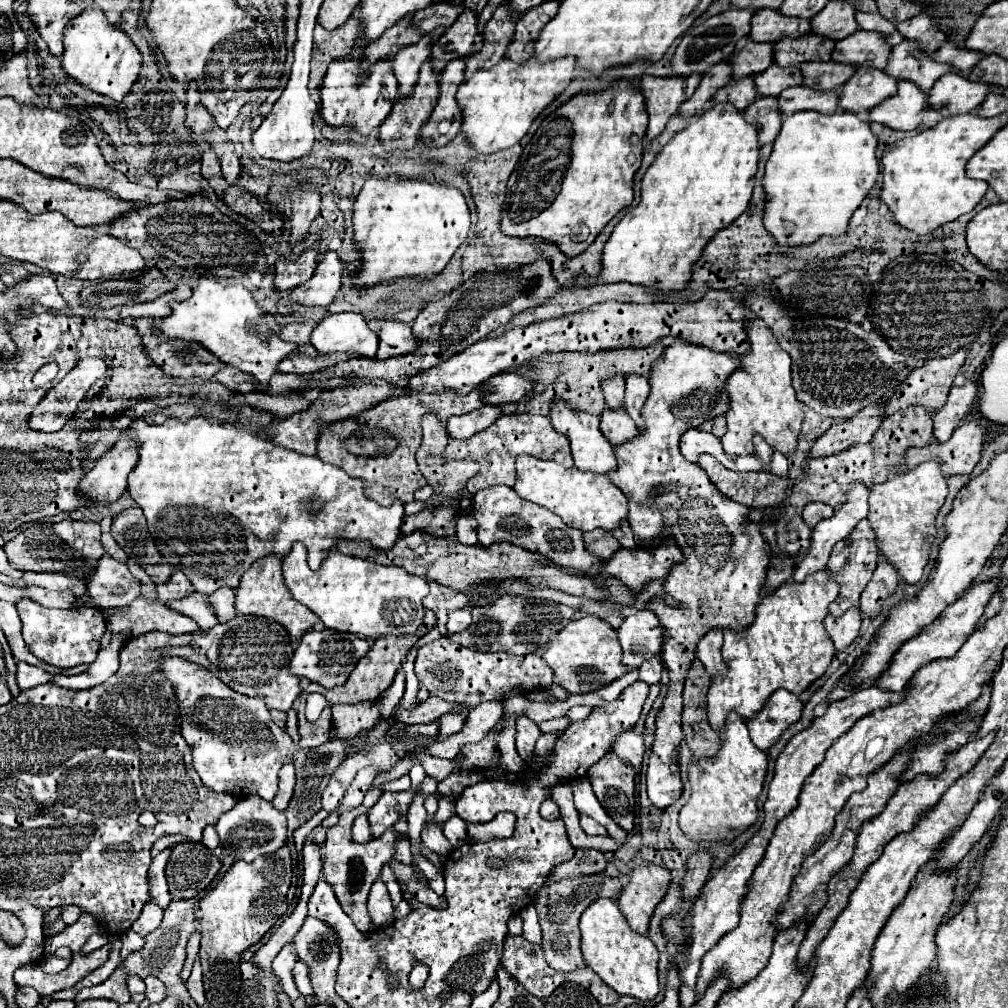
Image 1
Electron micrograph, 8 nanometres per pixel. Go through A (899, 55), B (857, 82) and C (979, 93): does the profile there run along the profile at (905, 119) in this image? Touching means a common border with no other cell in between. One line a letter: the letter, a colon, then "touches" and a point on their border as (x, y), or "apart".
A: touches (915, 84)
B: touches (887, 97)
C: touches (928, 100)

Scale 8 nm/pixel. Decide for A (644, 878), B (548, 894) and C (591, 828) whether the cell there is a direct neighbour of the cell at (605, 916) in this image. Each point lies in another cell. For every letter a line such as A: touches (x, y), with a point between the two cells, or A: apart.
A: touches (627, 920)
B: touches (589, 904)
C: apart

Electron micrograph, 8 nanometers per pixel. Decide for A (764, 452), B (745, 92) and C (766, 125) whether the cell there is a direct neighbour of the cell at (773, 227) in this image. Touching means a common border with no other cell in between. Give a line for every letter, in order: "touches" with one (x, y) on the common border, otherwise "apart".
A: apart
B: apart
C: touches (780, 128)

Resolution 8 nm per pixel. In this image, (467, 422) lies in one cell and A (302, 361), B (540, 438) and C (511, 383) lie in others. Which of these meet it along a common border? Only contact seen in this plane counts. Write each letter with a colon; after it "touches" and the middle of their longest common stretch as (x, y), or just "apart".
A: apart
B: touches (477, 432)
C: touches (493, 404)

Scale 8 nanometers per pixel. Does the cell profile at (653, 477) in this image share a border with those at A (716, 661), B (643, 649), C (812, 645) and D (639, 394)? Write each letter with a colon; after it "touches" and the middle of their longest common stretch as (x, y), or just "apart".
A: touches (703, 635)
B: touches (659, 624)
C: touches (748, 624)
D: touches (644, 404)

